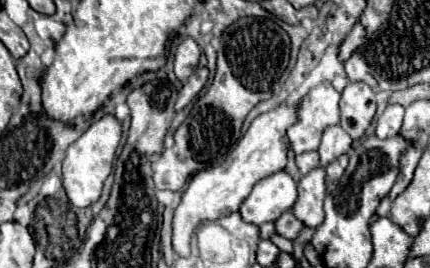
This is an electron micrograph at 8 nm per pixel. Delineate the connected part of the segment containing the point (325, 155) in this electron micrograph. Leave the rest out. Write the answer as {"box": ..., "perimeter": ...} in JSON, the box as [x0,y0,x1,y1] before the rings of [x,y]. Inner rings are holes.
{"box":[319,127,353,167],"perimeter":[[[329,127],[323,133],[321,139],[321,147],[319,147],[319,155],[321,155],[321,165],[327,167],[331,161],[335,161],[339,155],[345,155],[351,151],[351,143],[353,139],[339,127]]]}

